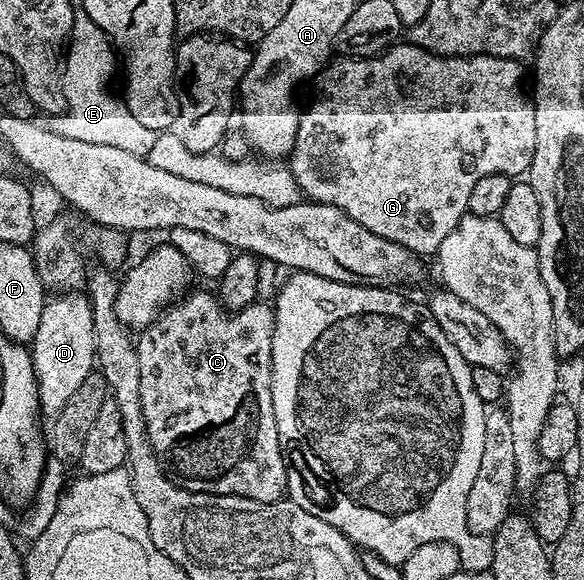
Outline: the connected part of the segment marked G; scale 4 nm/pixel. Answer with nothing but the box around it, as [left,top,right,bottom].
[286,44,538,256]

